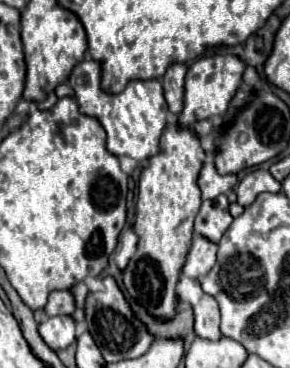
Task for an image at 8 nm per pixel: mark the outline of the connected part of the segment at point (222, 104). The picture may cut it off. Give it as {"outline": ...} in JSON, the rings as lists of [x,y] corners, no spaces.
{"outline":[[[214,55],[214,57],[196,59],[186,73],[184,107],[178,115],[178,125],[192,127],[196,121],[202,121],[202,119],[224,117],[230,107],[230,101],[234,99],[236,91],[242,87],[244,69],[246,69],[246,63],[238,55]]]}

